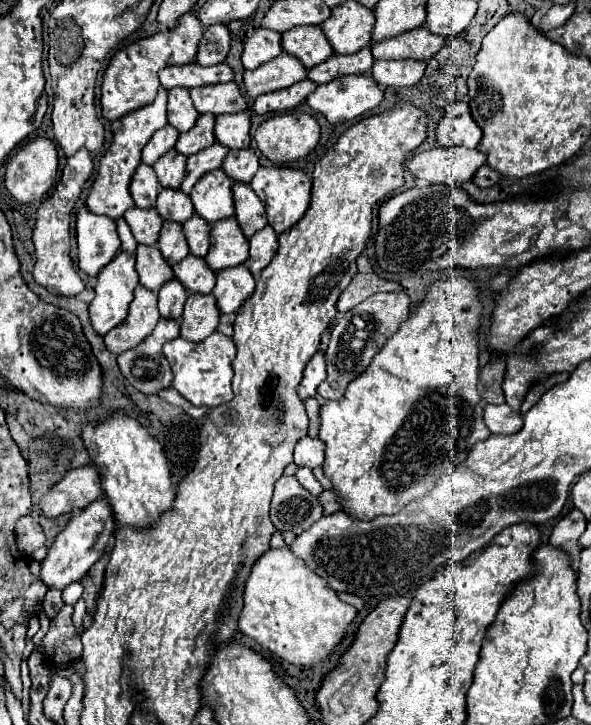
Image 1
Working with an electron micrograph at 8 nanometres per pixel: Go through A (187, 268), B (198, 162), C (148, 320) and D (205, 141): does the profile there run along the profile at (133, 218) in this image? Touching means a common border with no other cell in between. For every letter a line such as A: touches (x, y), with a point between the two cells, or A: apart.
A: apart
B: apart
C: apart
D: apart

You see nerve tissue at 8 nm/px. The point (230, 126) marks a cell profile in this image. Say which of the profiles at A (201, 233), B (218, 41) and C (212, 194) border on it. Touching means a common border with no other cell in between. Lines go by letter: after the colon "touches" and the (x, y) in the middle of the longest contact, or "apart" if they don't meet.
A: apart
B: apart
C: apart

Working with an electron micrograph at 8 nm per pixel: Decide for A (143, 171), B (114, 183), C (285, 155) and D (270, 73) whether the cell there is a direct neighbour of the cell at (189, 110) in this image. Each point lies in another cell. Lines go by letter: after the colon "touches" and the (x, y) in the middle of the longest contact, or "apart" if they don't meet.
A: apart
B: touches (166, 107)
C: apart
D: apart

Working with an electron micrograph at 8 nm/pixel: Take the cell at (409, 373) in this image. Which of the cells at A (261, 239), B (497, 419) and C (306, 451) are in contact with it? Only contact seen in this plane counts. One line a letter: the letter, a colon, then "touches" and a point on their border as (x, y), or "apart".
A: apart
B: touches (484, 420)
C: touches (324, 449)

